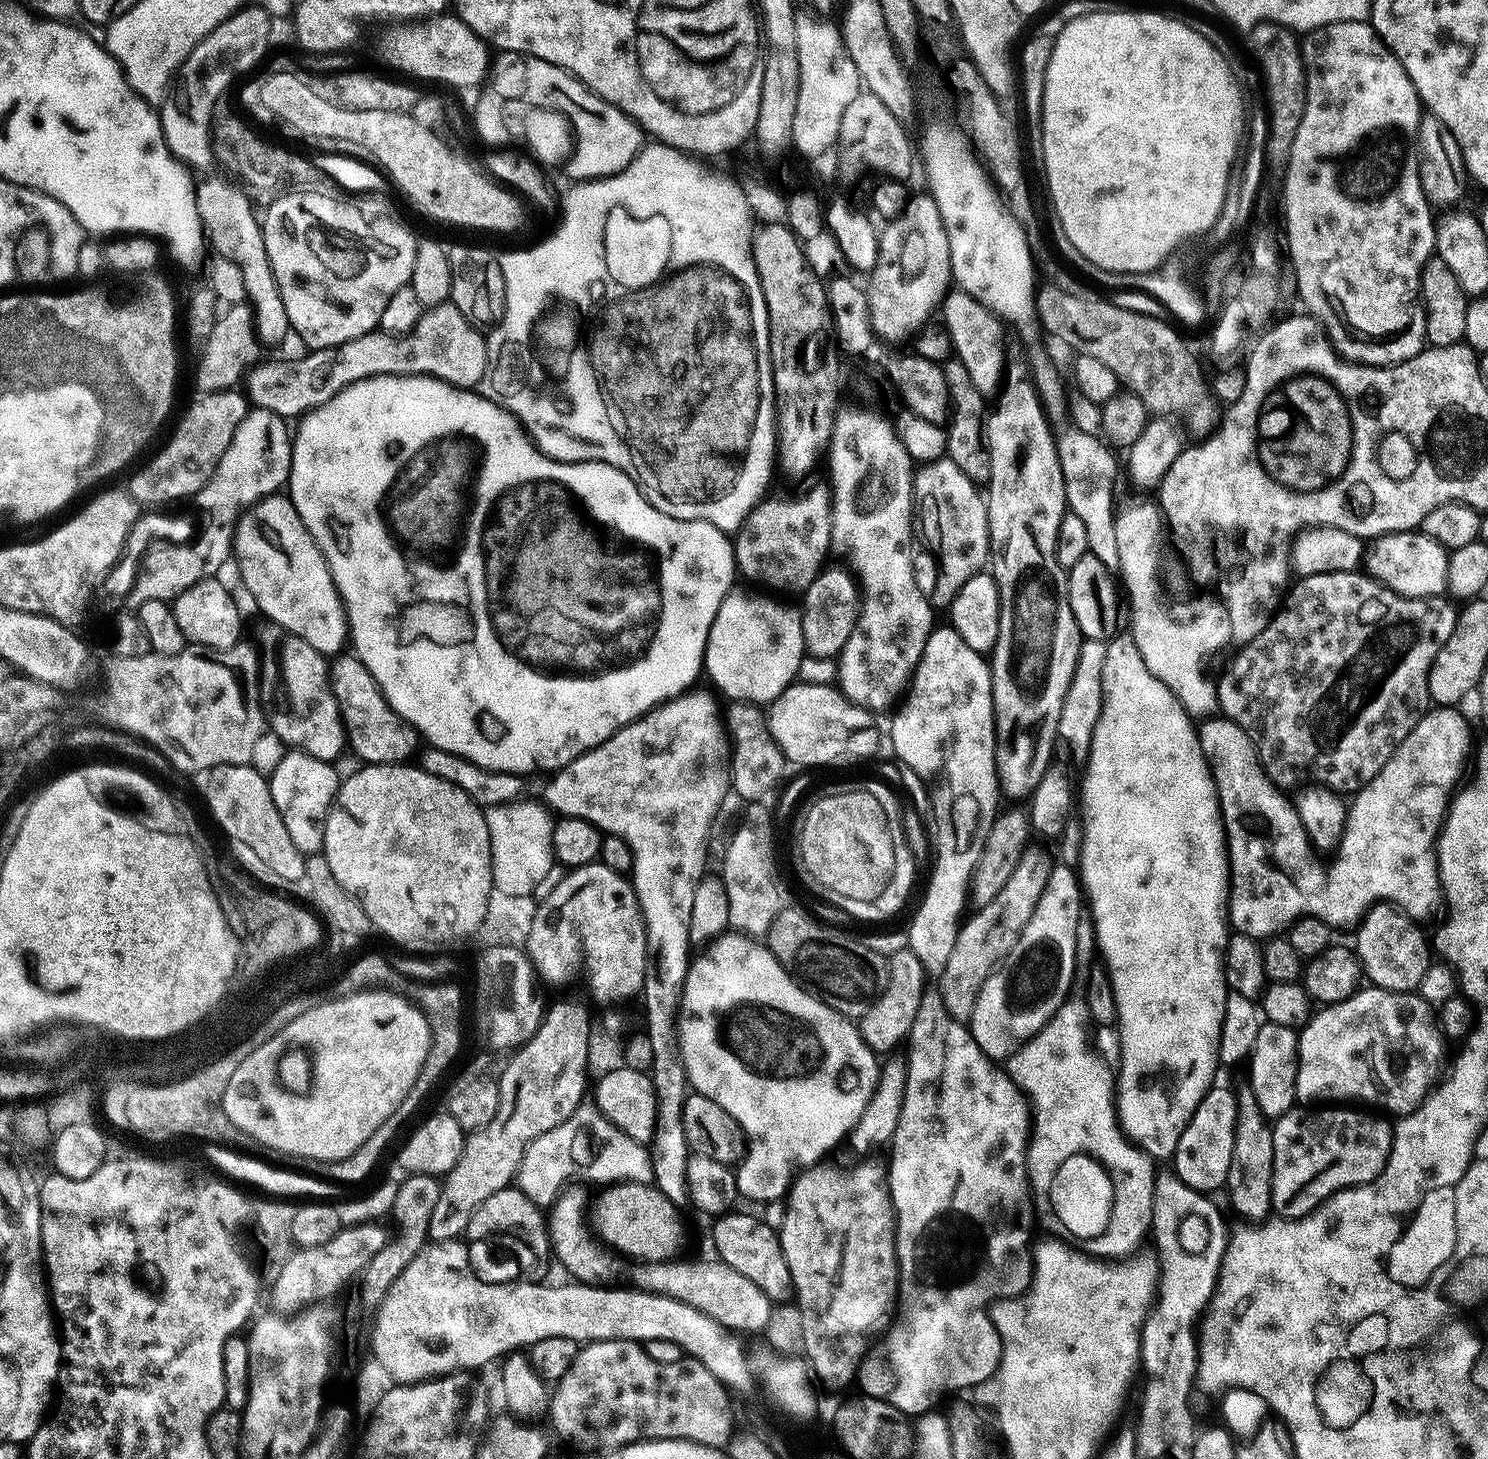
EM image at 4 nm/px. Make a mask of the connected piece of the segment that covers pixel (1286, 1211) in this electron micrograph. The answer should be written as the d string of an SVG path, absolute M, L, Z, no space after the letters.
M1293 1106L1284 1116L1275 1121L1272 1137L1274 1138L1274 1174L1272 1175L1272 1212L1277 1217L1286 1220L1300 1220L1309 1216L1314 1209L1320 1207L1324 1201L1329 1200L1335 1192L1344 1188L1359 1188L1362 1184L1371 1184L1379 1176L1380 1171L1386 1166L1388 1155L1392 1149L1392 1134L1394 1128L1391 1123L1379 1120L1368 1112L1355 1112L1352 1106Z

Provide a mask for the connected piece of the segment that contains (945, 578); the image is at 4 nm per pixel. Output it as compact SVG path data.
M939 458L921 463L912 478L912 491L917 505L926 507L918 512L918 520L930 524L934 522L938 536L934 537L928 548L936 555L940 573L930 588L933 609L947 609L952 600L966 586L974 574L985 571L990 560L990 541L988 539L988 505L978 489L977 481L970 479L954 461Z

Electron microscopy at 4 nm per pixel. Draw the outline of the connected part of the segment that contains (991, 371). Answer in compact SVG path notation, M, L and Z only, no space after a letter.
M952 290L945 295L942 301L943 312L943 327L952 342L955 355L966 366L970 378L974 378L974 386L978 386L978 390L983 392L985 397L995 397L1003 379L1006 363L1001 321L985 304L978 303L971 294L961 290Z

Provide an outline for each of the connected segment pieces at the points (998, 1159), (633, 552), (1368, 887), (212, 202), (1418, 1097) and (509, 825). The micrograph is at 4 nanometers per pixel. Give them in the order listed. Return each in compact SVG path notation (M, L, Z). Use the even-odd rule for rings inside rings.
M928 994L924 997L924 1003L921 1004L918 1014L912 1023L910 1033L910 1043L907 1045L908 1056L906 1063L908 1066L908 1077L906 1078L906 1090L904 1091L904 1101L902 1102L902 1114L898 1118L896 1133L892 1135L890 1149L892 1148L892 1161L886 1168L886 1179L888 1181L888 1192L892 1196L892 1209L896 1212L896 1265L900 1268L900 1290L898 1293L898 1322L893 1323L887 1329L886 1337L888 1341L884 1344L884 1349L875 1355L865 1356L860 1364L858 1373L859 1391L865 1396L873 1396L879 1400L885 1400L890 1406L909 1414L923 1414L931 1412L937 1407L936 1403L943 1398L944 1392L956 1392L959 1388L975 1389L976 1385L981 1384L983 1380L991 1380L995 1377L996 1369L1000 1367L1000 1335L996 1333L996 1327L992 1325L992 1318L988 1307L995 1304L997 1300L1007 1300L1015 1298L1021 1294L1027 1293L1032 1282L1032 1254L1033 1249L1028 1248L1028 1239L1032 1236L1032 1224L1034 1228L1034 1200L1030 1195L1030 1181L1028 1178L1028 1141L1030 1139L1030 1104L1023 1092L1020 1091L1003 1067L997 1066L989 1057L985 1056L984 1051L978 1046L978 1042L972 1037L971 1031L961 1021L952 1019L952 1015L946 1010L946 1006L940 1003L939 995Z
M371 376L368 380L344 388L337 396L330 398L330 402L326 402L322 407L305 415L299 424L300 429L297 432L295 429L292 440L292 471L286 483L292 505L298 510L306 530L310 530L314 542L320 547L326 558L328 569L336 583L336 589L340 592L340 598L344 602L344 612L348 615L350 644L351 647L356 647L353 648L355 656L363 662L366 670L370 670L370 674L374 674L382 694L388 699L393 710L407 724L413 724L431 747L441 748L450 754L458 754L491 772L515 772L517 774L548 772L547 774L552 774L577 760L583 752L588 752L591 748L597 748L599 744L606 742L619 728L625 728L633 720L643 716L645 712L650 712L653 708L659 708L661 704L667 704L669 700L675 700L677 696L684 695L695 685L692 683L695 682L696 675L701 675L704 668L704 651L711 624L714 622L715 615L718 614L718 608L722 605L723 599L734 588L732 579L737 579L738 576L733 541L718 526L705 520L679 520L670 514L662 514L662 510L655 508L643 496L638 486L625 472L609 464L593 460L587 460L581 464L567 464L565 460L551 460L532 443L520 422L505 408L475 391L455 388L453 384L435 380L432 376Z
M1436 706L1425 712L1424 717L1414 726L1412 733L1396 747L1396 753L1388 759L1386 766L1382 766L1380 773L1370 783L1365 784L1359 792L1355 793L1356 817L1353 820L1351 817L1347 821L1344 834L1340 838L1338 851L1335 853L1335 856L1337 855L1336 865L1328 872L1328 876L1332 881L1325 888L1322 881L1316 880L1316 860L1312 857L1314 849L1306 834L1306 830L1300 824L1300 816L1296 813L1293 801L1291 799L1284 800L1285 793L1277 788L1272 783L1272 779L1265 774L1264 767L1261 766L1260 759L1256 753L1254 742L1248 737L1246 730L1242 730L1234 721L1227 718L1219 718L1220 720L1212 720L1216 718L1205 719L1208 721L1204 725L1202 723L1199 725L1198 735L1200 737L1200 748L1204 752L1204 757L1208 759L1208 766L1212 770L1212 779L1216 782L1216 796L1220 800L1220 815L1224 821L1228 871L1230 873L1230 887L1228 889L1228 903L1226 905L1227 923L1239 935L1253 936L1257 942L1260 942L1265 938L1272 938L1277 934L1283 933L1291 925L1292 921L1299 920L1301 916L1316 916L1320 920L1325 920L1329 926L1352 923L1352 925L1355 925L1373 904L1377 902L1391 902L1407 916L1411 916L1413 920L1420 922L1423 921L1423 916L1428 916L1435 910L1436 904L1438 908L1442 900L1442 893L1440 891L1440 871L1436 865L1436 837L1440 834L1444 818L1448 815L1449 803L1454 795L1452 783L1459 778L1460 771L1464 768L1464 759L1468 756L1468 724L1464 721L1463 714L1456 711L1460 710L1452 706Z
M218 177L197 183L194 188L196 194L196 209L200 215L200 226L209 245L213 244L219 255L232 260L241 268L245 282L247 303L253 311L253 323L257 336L262 342L280 340L289 335L290 325L286 308L282 306L280 291L270 266L270 258L266 254L264 234L261 221L252 213L252 204L244 192L236 188L227 188Z
M1364 986L1342 1002L1321 1007L1319 1011L1298 1032L1300 1065L1296 1075L1297 1101L1352 1102L1357 1096L1368 1104L1377 1104L1388 1112L1397 1112L1395 1115L1400 1118L1424 1103L1434 1087L1433 1081L1441 1075L1440 1059L1444 1056L1445 1041L1434 1019L1433 1009L1420 995ZM1392 1060L1400 1064L1400 1080L1392 1080Z
M519 800L485 811L491 838L493 887L510 896L531 897L554 864L553 817L545 805L526 801Z

